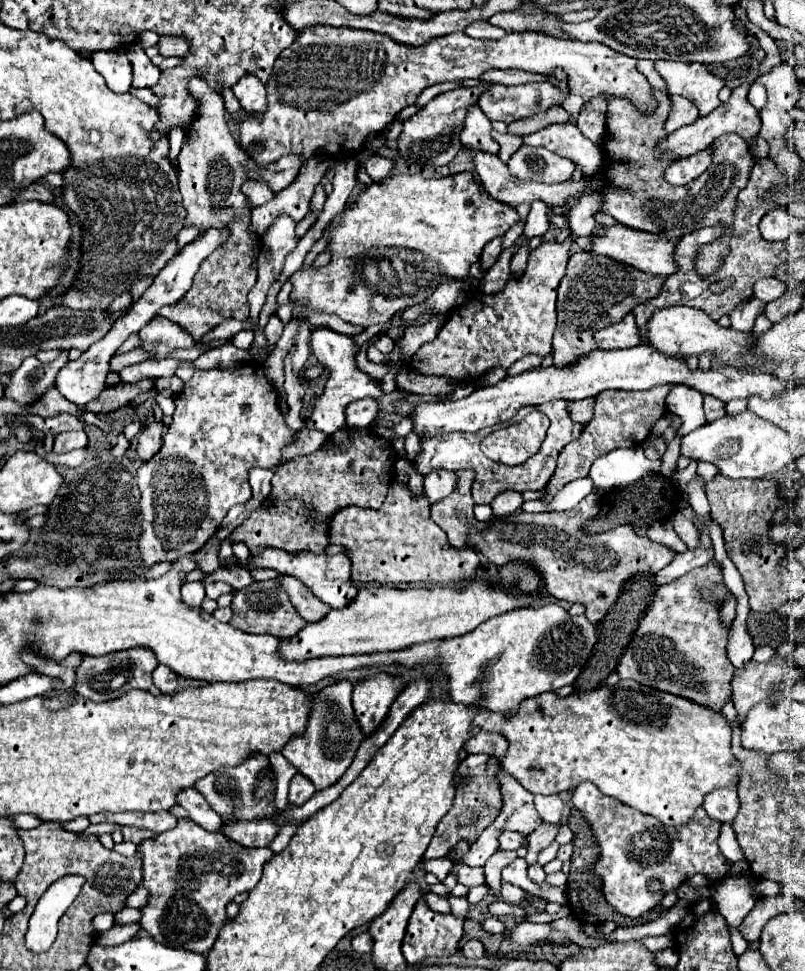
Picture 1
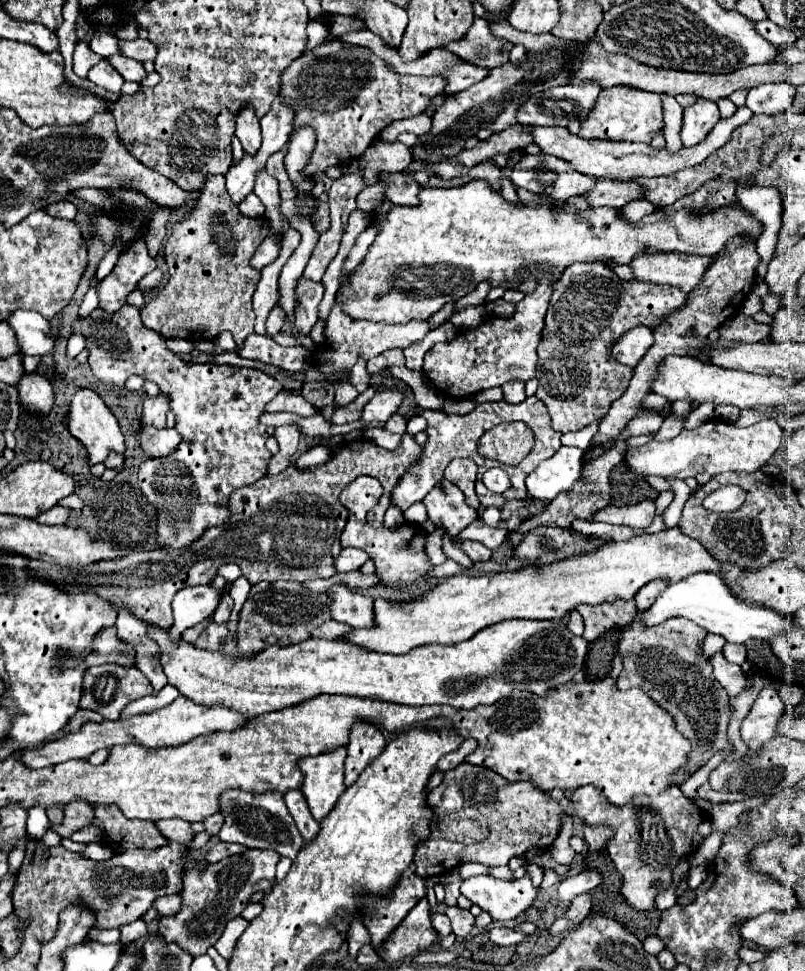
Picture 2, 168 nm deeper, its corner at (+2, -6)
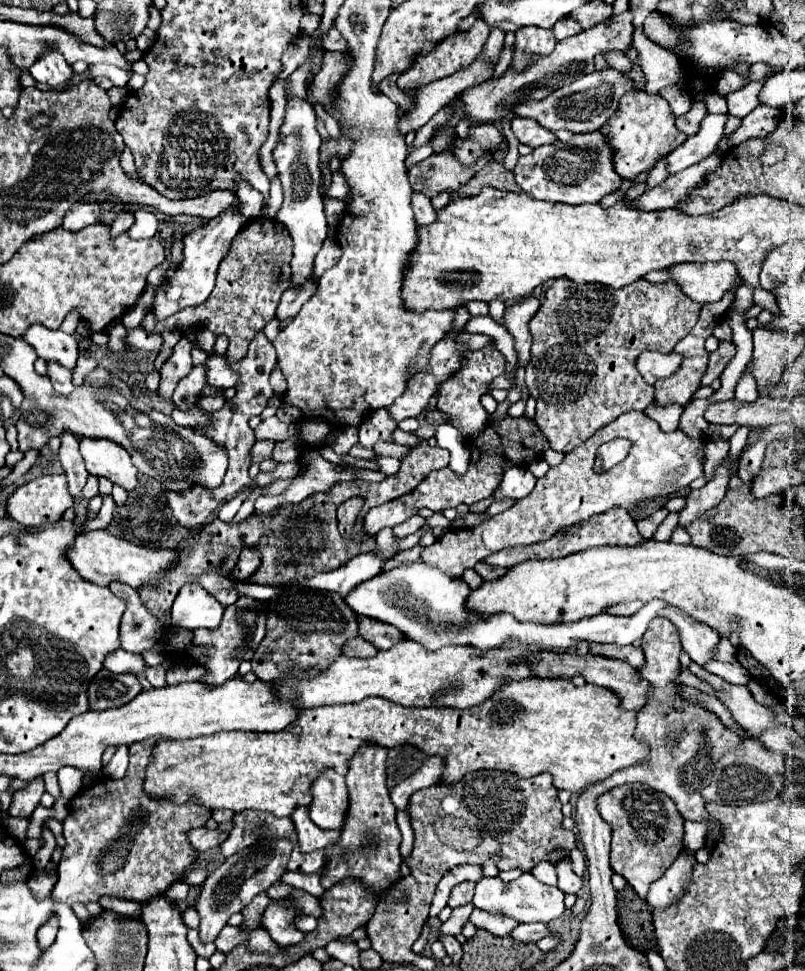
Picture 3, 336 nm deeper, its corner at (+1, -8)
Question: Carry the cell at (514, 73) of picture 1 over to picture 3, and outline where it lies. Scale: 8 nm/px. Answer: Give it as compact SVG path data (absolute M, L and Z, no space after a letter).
M330 29L326 41L324 41L326 51L346 51L346 41L342 41L338 29Z

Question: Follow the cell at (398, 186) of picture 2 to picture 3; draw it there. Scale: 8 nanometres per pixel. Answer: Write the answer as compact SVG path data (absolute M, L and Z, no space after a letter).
M412 193L412 209L418 225L430 225L436 219L436 211L430 203L430 199L422 193Z

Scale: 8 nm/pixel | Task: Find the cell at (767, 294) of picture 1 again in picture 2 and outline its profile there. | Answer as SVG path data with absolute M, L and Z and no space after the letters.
M749 293L747 297L745 297L745 301L743 301L743 305L741 305L741 313L745 313L745 315L755 315L757 311L761 311L761 307L763 307L763 303L761 303L761 299L757 297L757 295L753 295L753 293Z

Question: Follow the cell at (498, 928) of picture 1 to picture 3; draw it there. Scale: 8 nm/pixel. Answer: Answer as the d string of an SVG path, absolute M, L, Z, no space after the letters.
M520 923L510 937L514 937L516 941L524 941L524 943L536 943L538 939L550 935L548 925L546 923Z

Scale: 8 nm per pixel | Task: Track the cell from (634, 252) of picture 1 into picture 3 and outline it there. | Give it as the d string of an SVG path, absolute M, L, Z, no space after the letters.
M730 261L720 263L686 263L666 269L672 281L698 303L720 301L724 291L740 281L736 267Z

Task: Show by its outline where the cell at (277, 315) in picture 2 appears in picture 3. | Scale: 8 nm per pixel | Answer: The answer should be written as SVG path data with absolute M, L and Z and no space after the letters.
M312 279L306 281L306 285L302 289L286 289L286 293L282 293L280 297L280 303L278 303L278 309L276 309L276 319L282 323L282 321L288 321L290 317L294 317L300 307L314 295L316 291L316 283Z

